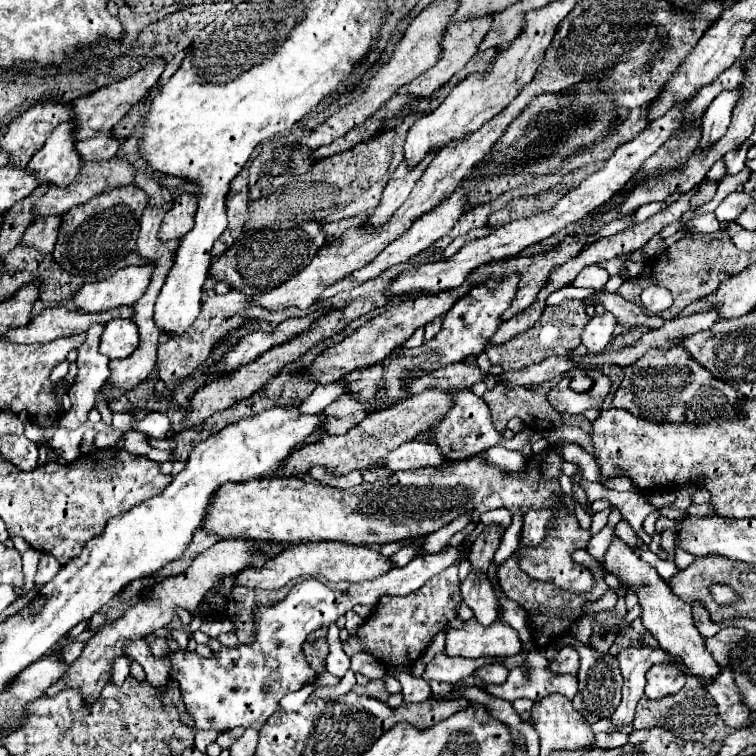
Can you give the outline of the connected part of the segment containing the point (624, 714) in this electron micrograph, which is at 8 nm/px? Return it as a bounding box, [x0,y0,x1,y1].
[610,648,680,734]

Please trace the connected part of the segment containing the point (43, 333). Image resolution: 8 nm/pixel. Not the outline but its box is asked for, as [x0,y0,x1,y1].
[6,306,134,344]

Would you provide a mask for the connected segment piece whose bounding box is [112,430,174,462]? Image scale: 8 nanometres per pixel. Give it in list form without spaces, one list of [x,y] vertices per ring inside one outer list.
[[[132,430],[128,432],[128,436],[124,440],[120,440],[116,446],[112,448],[126,448],[128,452],[134,452],[134,454],[142,454],[142,456],[148,456],[152,458],[154,462],[174,462],[172,454],[170,452],[162,452],[162,450],[156,450],[148,444],[148,434],[146,432],[140,432],[140,430]]]

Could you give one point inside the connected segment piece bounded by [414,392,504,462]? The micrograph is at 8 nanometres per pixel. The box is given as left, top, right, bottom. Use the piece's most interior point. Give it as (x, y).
(466, 430)

